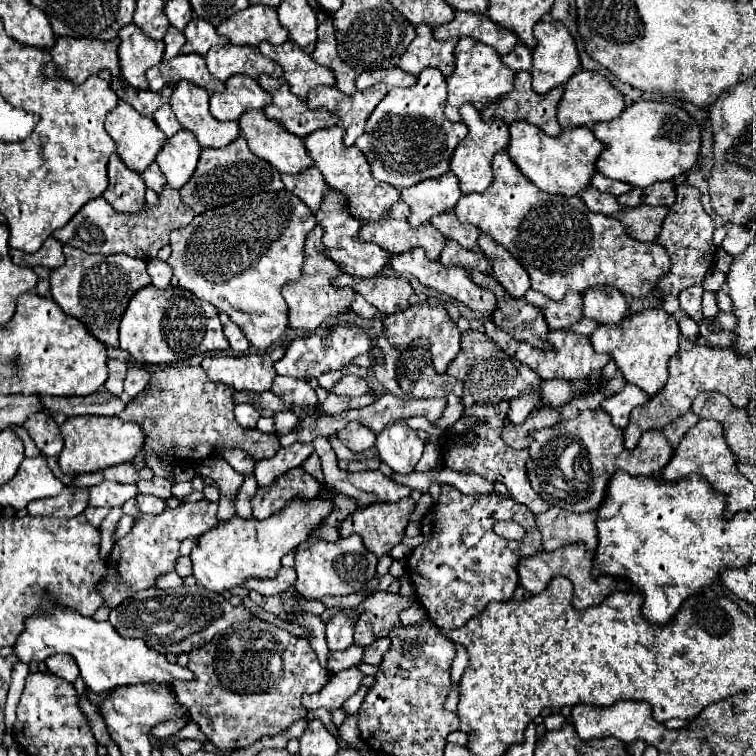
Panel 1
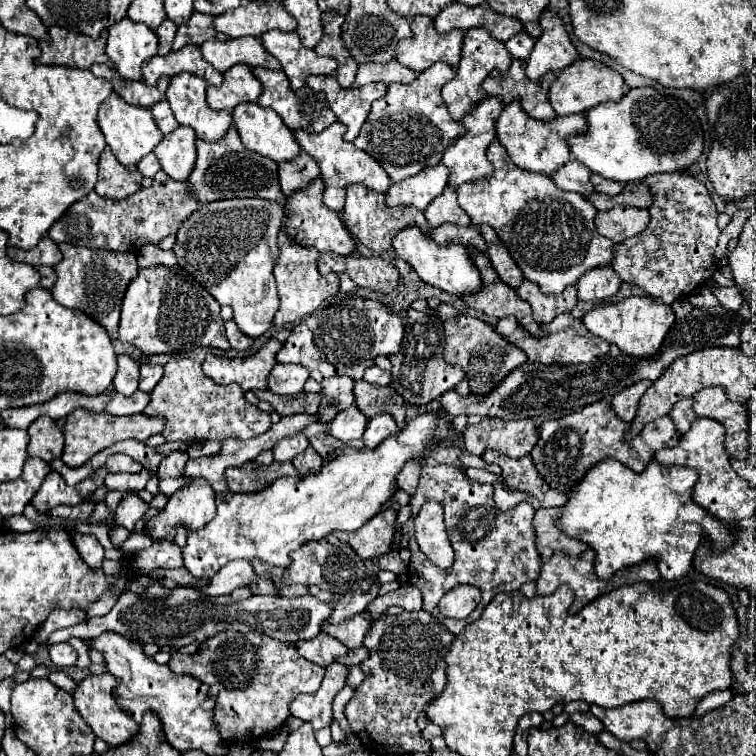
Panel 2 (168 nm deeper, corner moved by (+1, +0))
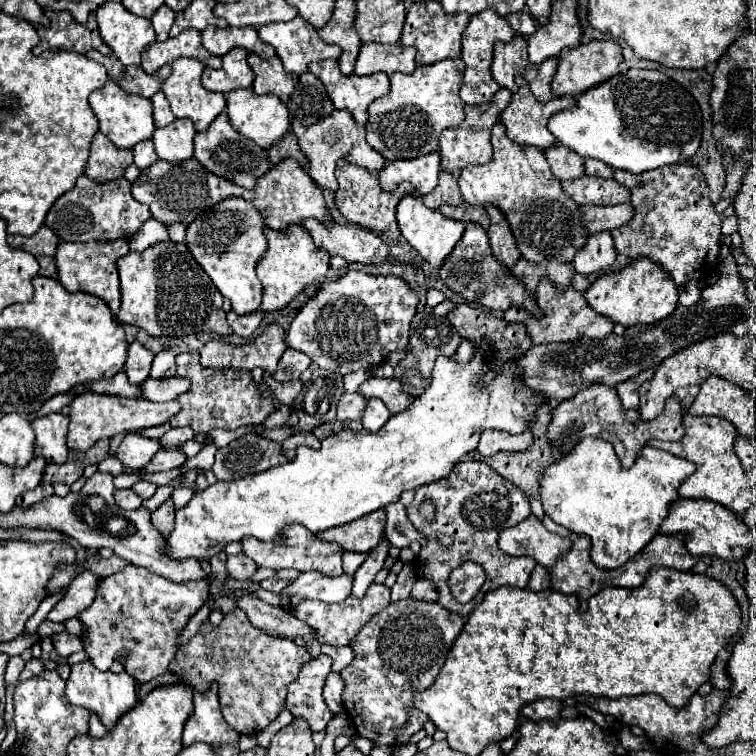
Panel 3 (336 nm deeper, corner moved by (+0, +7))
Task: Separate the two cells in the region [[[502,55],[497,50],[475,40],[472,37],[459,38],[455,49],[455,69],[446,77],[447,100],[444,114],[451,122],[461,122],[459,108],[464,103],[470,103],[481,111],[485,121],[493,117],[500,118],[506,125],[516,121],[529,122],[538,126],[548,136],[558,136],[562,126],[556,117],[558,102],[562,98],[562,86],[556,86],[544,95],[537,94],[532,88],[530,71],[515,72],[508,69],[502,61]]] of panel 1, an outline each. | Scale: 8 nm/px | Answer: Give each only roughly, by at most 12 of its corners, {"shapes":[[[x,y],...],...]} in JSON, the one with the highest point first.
{"shapes":[[[459,38],[444,114],[481,111],[511,92],[515,73],[497,50]],[[530,71],[515,72],[511,92],[481,110],[538,126],[548,136],[562,132],[556,117],[562,86],[544,95],[532,88]]]}

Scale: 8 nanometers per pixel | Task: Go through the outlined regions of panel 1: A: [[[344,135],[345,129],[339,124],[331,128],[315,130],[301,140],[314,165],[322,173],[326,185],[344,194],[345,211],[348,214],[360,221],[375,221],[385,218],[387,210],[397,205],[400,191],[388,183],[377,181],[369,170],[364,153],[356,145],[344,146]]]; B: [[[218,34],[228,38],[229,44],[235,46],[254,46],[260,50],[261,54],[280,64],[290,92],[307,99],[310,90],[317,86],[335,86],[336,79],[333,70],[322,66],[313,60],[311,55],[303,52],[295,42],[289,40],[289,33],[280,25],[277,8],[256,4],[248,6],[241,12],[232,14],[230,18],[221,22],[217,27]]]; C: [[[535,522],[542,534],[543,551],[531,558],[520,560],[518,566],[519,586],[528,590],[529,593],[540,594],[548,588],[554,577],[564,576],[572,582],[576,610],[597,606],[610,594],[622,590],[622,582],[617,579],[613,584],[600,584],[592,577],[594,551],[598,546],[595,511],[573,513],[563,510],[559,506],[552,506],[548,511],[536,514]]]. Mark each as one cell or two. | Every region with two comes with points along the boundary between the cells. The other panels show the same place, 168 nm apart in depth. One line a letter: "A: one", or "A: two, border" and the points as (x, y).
A: one
B: two, border (288, 40), (277, 45), (263, 40), (257, 47)
C: two, border (543, 551), (552, 551), (567, 543), (579, 541), (593, 552)

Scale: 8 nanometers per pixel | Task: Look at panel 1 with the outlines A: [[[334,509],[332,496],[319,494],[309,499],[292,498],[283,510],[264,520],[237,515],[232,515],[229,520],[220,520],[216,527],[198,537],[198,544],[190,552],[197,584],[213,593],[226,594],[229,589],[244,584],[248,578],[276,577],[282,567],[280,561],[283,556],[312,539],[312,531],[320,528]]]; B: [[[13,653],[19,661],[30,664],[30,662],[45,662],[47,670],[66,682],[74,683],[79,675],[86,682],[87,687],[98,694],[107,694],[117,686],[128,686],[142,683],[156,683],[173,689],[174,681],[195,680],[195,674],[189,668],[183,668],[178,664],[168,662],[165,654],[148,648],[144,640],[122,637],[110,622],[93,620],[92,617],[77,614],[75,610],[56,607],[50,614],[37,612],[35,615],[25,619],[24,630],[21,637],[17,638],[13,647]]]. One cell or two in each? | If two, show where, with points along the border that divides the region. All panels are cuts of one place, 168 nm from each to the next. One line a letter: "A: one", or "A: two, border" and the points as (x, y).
A: one
B: two, border (44, 661), (54, 653), (67, 653), (76, 662), (76, 668), (80, 674)

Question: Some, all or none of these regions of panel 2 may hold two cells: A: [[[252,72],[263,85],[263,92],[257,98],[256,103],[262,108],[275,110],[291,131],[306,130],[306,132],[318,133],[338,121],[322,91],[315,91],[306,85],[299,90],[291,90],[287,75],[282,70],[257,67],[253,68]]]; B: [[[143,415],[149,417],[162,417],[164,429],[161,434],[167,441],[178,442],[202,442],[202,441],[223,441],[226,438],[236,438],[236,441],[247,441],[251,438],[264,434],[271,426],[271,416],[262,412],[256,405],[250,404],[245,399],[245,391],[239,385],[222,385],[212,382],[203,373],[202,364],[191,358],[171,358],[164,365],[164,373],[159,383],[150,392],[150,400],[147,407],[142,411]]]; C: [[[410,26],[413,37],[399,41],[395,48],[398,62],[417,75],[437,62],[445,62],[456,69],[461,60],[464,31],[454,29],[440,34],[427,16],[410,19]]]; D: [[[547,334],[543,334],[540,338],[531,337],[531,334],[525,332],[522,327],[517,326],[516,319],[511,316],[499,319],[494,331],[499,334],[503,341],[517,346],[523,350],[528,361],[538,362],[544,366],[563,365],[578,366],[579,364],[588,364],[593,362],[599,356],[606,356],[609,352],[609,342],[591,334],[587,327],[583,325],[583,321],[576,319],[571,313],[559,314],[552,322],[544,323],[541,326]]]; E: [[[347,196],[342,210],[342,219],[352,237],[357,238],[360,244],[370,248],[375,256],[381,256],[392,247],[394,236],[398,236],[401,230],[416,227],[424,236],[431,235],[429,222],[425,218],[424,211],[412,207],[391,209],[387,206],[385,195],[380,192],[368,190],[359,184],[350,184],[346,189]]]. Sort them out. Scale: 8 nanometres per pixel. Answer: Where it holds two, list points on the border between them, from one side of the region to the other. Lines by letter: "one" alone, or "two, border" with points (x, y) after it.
A: one
B: one
C: one
D: one
E: one

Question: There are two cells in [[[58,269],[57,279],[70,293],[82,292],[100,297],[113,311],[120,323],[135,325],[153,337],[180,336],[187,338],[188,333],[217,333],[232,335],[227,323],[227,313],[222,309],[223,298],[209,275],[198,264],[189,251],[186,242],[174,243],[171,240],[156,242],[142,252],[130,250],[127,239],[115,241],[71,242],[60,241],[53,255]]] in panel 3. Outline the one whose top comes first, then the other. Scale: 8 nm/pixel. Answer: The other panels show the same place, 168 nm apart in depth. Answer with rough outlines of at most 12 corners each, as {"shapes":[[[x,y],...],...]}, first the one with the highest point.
{"shapes":[[[127,239],[60,241],[57,279],[117,316]],[[186,242],[116,260],[120,323],[232,335]]]}

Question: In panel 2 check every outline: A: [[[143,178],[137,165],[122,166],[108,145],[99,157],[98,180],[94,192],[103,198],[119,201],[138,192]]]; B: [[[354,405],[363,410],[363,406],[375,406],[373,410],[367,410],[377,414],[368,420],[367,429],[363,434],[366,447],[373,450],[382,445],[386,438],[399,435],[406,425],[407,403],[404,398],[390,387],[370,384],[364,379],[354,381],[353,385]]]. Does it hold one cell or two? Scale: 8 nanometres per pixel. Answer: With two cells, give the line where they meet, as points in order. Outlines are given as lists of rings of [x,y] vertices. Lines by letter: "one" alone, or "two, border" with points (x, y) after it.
A: one
B: two, border (377, 414), (389, 414), (401, 428)

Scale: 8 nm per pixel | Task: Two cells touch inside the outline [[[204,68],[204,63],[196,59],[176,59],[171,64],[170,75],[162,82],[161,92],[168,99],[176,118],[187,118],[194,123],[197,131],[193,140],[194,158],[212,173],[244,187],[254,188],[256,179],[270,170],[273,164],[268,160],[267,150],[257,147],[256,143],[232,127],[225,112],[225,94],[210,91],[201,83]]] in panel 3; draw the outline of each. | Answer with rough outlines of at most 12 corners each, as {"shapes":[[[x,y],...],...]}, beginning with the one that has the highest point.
{"shapes":[[[204,63],[171,64],[161,92],[176,118],[205,131],[226,96],[201,83]],[[226,112],[194,134],[205,169],[254,188],[273,166]]]}

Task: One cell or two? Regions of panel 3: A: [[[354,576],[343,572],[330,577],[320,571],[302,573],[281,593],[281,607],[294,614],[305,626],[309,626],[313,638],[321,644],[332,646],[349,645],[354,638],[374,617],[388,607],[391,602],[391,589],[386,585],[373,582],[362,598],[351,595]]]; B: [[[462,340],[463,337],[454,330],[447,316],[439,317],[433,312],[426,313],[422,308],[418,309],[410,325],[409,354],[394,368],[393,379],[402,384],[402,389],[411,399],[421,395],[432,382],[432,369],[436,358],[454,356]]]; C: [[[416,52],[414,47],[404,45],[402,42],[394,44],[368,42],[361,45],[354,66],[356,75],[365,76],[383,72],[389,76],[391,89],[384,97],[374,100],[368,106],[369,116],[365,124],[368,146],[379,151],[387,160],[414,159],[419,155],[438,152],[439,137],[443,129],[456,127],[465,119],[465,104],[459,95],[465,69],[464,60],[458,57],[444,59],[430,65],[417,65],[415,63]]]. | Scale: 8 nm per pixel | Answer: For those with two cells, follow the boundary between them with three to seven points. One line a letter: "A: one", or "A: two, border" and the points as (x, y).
A: two, border (350, 594), (340, 602), (334, 603), (303, 598), (292, 609), (292, 612)
B: one
C: two, border (417, 65), (412, 72), (396, 71), (389, 76)

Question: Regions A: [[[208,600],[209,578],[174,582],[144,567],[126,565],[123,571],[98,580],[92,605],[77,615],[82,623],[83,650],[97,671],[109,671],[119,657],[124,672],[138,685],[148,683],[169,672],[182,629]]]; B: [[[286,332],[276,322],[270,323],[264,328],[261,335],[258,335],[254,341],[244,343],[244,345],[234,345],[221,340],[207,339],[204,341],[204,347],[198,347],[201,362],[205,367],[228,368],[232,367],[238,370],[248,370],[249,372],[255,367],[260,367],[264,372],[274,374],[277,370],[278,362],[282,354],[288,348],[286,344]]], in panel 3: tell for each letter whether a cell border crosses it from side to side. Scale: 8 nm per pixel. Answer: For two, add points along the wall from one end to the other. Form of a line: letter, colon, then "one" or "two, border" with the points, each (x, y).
A: one
B: one

